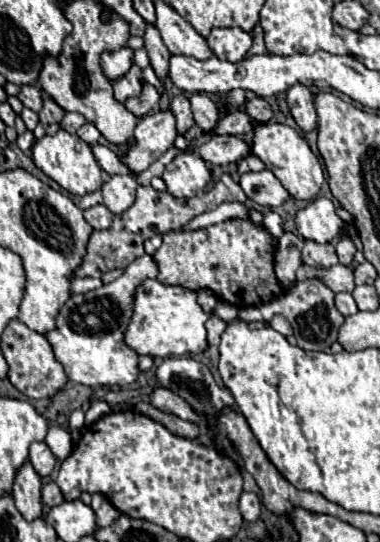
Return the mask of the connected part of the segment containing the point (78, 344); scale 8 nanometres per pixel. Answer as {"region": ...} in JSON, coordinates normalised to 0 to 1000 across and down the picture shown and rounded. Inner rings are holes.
{"region":[[[397,470],[361,474],[313,515],[287,526],[266,526],[224,544],[192,544],[155,570],[145,585],[145,607],[118,614],[118,625],[139,640],[145,662],[166,673],[182,703],[218,707],[234,714],[271,710],[334,710],[361,699],[361,651],[345,651],[324,637],[324,607],[345,585],[350,541],[366,518],[413,511],[413,489]],[[287,600],[287,603],[282,603]]]}

